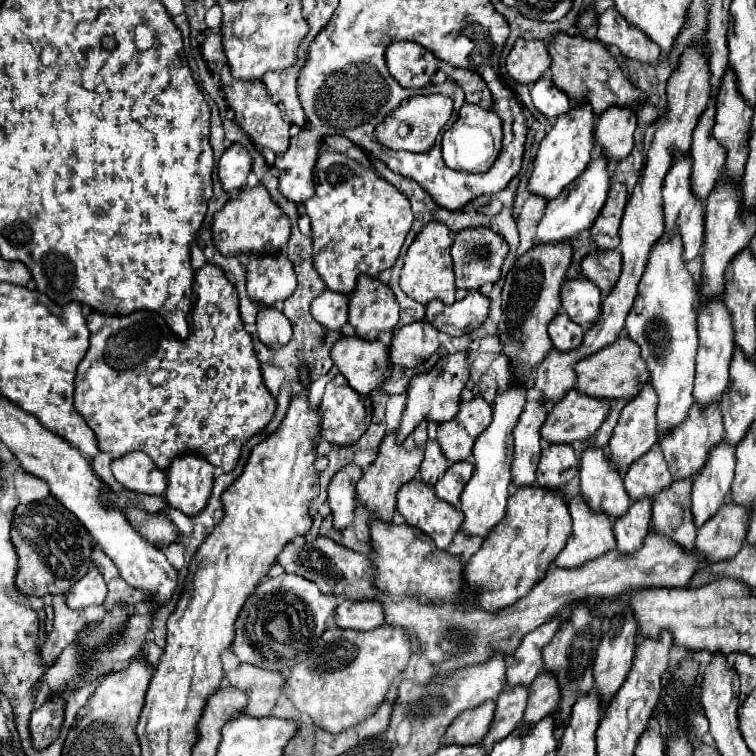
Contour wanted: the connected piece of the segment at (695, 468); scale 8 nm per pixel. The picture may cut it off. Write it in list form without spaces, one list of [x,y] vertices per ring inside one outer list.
[[[694,404],[688,420],[684,420],[684,424],[680,424],[680,428],[676,428],[676,432],[672,432],[672,436],[668,436],[668,440],[664,440],[664,444],[660,444],[660,448],[668,462],[668,470],[670,470],[670,474],[676,474],[676,480],[680,480],[680,478],[694,480],[694,476],[706,466],[710,450],[714,446],[718,446],[722,440],[724,440],[724,426],[720,420],[718,404],[716,404],[716,408],[708,408],[708,412],[704,412],[704,416],[696,416],[696,404]]]

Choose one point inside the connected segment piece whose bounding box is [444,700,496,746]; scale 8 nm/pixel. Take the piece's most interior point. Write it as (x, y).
(470, 727)

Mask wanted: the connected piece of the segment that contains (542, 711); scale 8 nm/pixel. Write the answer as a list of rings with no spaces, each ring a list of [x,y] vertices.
[[[548,672],[536,676],[536,680],[528,686],[528,706],[524,712],[524,724],[534,726],[542,718],[550,716],[558,708],[558,684],[556,678]]]

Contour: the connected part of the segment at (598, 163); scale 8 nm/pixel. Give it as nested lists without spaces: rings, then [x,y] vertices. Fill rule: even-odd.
[[[598,156],[588,170],[584,170],[564,192],[560,194],[560,200],[552,200],[552,204],[546,206],[542,220],[538,222],[538,234],[534,238],[534,244],[560,244],[570,242],[576,238],[578,232],[592,228],[594,220],[598,218],[606,196],[608,196],[610,180],[608,180],[608,162],[604,156]]]

